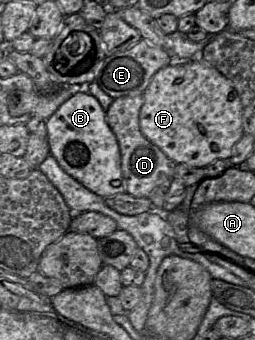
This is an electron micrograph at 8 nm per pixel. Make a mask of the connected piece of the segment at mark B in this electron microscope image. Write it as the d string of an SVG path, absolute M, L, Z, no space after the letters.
M78 91L46 119L50 154L60 167L103 198L126 193L118 140L106 120L106 111L88 92Z

